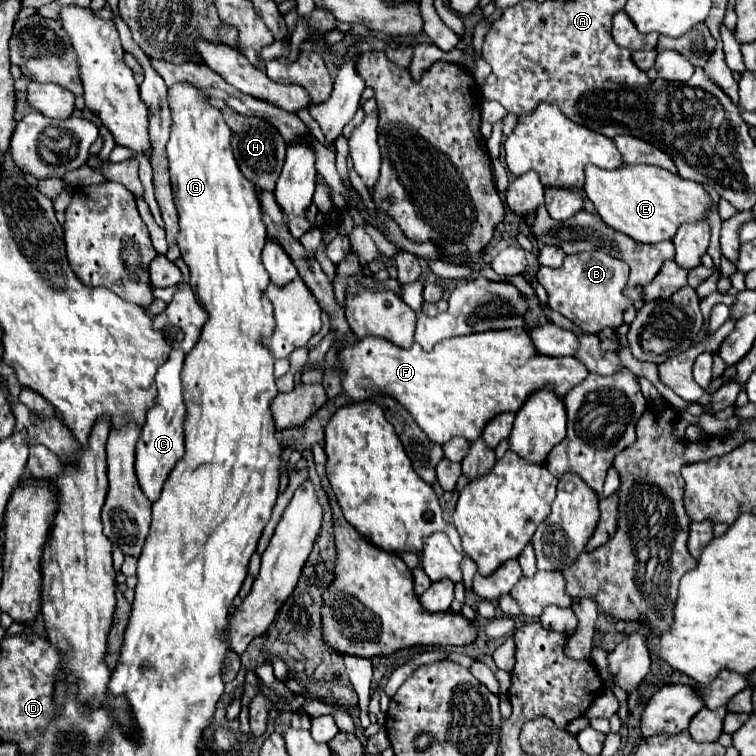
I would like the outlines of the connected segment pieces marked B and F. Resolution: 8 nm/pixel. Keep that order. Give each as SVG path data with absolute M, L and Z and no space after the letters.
M578 252L564 258L562 268L554 270L540 266L536 278L548 292L548 306L574 322L586 334L598 334L604 328L618 328L624 324L622 316L632 306L632 300L624 296L628 276L628 264L608 256L606 252Z
M522 328L488 330L480 334L448 338L438 342L432 352L422 350L420 344L414 344L412 348L404 350L384 338L366 336L356 344L338 352L338 360L340 360L340 366L344 368L342 388L346 396L350 396L354 402L368 400L368 396L372 394L394 396L414 416L414 420L424 430L424 434L440 446L450 442L454 436L462 436L468 442L474 442L494 416L502 412L518 412L526 402L526 398L536 390L550 386L558 396L564 398L574 386L578 386L588 376L588 368L574 356L554 358L554 356L538 354L530 334Z

